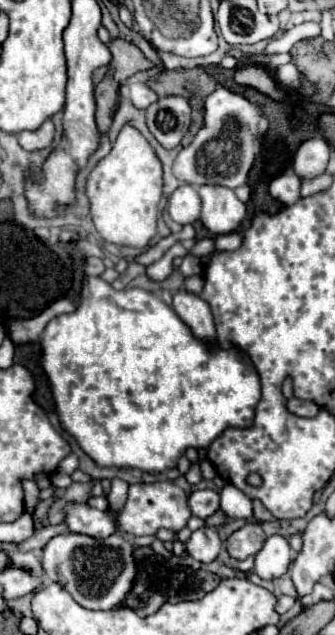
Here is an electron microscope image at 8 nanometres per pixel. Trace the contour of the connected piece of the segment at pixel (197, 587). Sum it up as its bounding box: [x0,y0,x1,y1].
[126,547,220,617]

